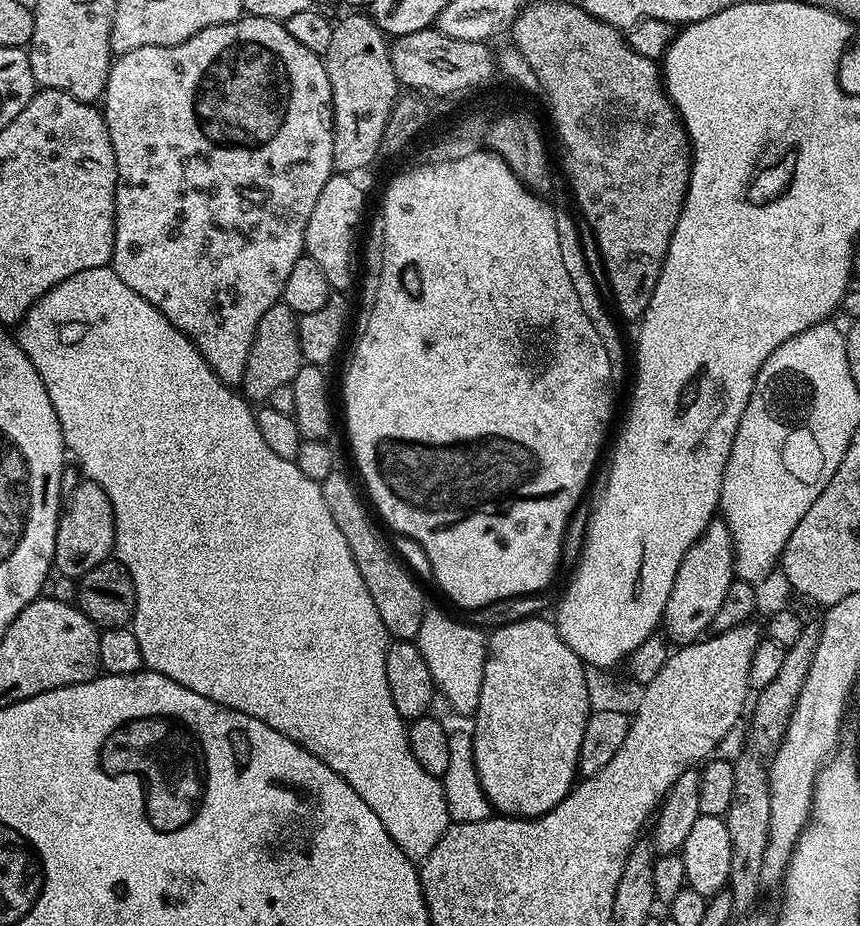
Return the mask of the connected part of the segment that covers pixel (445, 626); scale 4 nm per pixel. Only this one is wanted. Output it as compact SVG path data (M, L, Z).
M425 611L422 626L414 641L420 649L422 658L426 658L426 666L430 668L432 682L437 693L462 715L471 717L478 706L478 698L482 694L482 674L486 671L484 663L488 657L486 636L479 627L471 623L463 624L444 612Z

